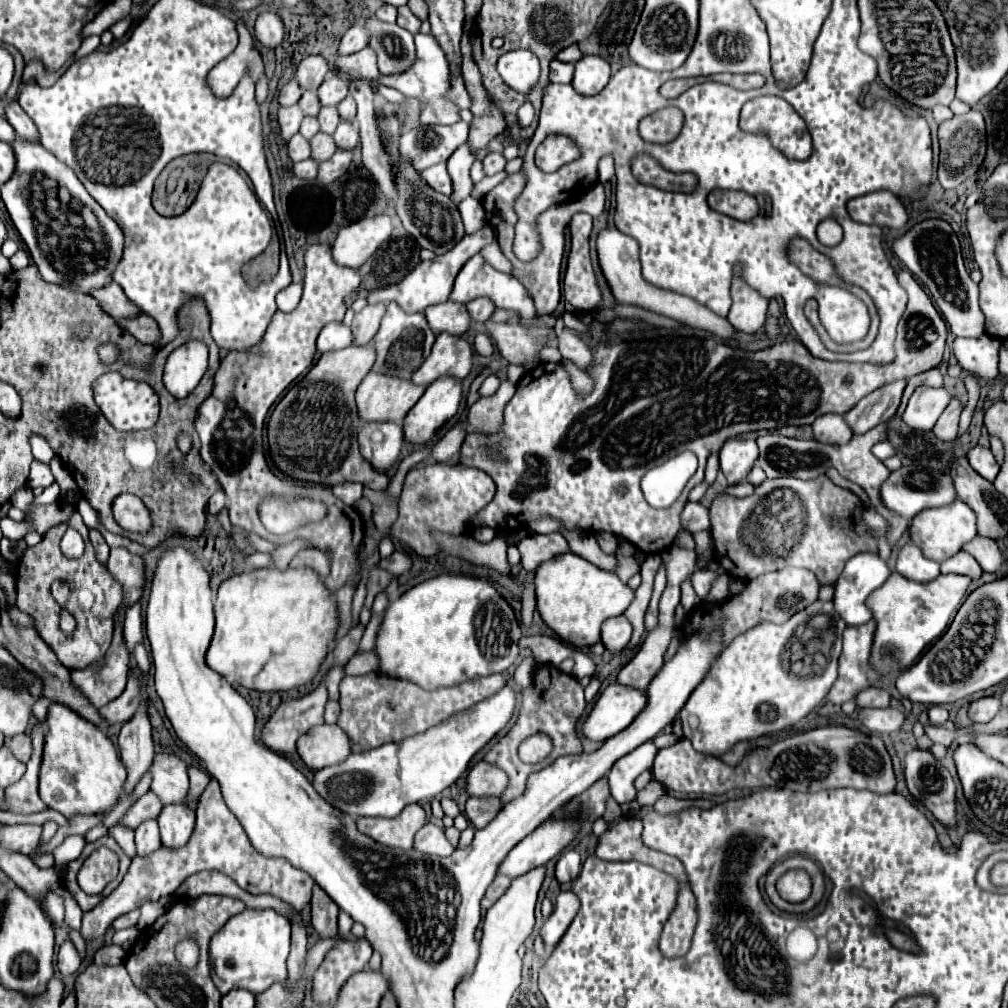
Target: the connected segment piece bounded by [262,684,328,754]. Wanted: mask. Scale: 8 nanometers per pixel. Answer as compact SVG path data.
M320 684L314 692L298 698L298 700L288 700L288 702L282 702L276 712L270 716L270 720L266 722L266 726L262 728L262 742L272 748L274 752L280 752L280 754L294 754L296 752L296 740L306 734L312 726L318 726L318 724L324 724L324 706L326 706L326 700L328 700L328 692L326 692L326 686Z

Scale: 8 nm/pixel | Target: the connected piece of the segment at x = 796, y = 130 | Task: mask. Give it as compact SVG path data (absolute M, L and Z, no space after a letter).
M758 96L750 102L746 102L742 108L742 114L740 114L740 128L744 132L752 132L752 134L758 134L758 132L766 134L768 140L774 144L774 148L784 152L786 158L806 160L812 154L812 138L806 130L804 120L798 118L794 108L778 96Z

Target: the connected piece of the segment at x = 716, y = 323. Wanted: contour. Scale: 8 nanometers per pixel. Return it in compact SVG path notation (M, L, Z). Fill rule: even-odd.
M606 228L606 230L602 230L598 234L596 252L598 252L598 262L600 262L600 268L602 268L602 274L604 274L606 282L608 282L608 286L610 286L616 302L632 304L632 306L640 306L640 308L652 310L656 314L664 314L664 316L674 318L674 320L678 320L682 324L688 324L692 328L706 330L706 332L718 336L720 340L732 340L736 336L736 328L726 318L716 316L714 312L710 312L706 306L698 304L696 300L686 298L686 296L676 294L676 292L668 292L668 290L656 288L656 286L650 286L640 274L638 242L632 236L626 236L620 230L616 230L616 228L610 228L610 230Z

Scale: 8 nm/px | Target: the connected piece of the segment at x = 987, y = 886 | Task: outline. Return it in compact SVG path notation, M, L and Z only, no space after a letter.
M984 862L980 868L978 868L978 874L976 874L976 884L986 890L986 892L1000 892L992 882L990 882L990 868L994 864L992 862Z

